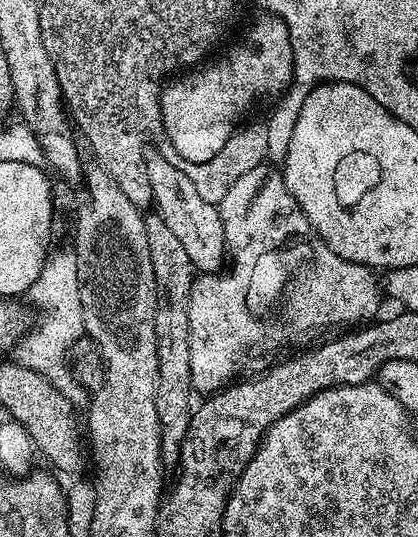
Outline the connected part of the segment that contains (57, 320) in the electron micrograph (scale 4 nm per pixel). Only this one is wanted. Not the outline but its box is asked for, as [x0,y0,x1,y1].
[16,250,87,406]

